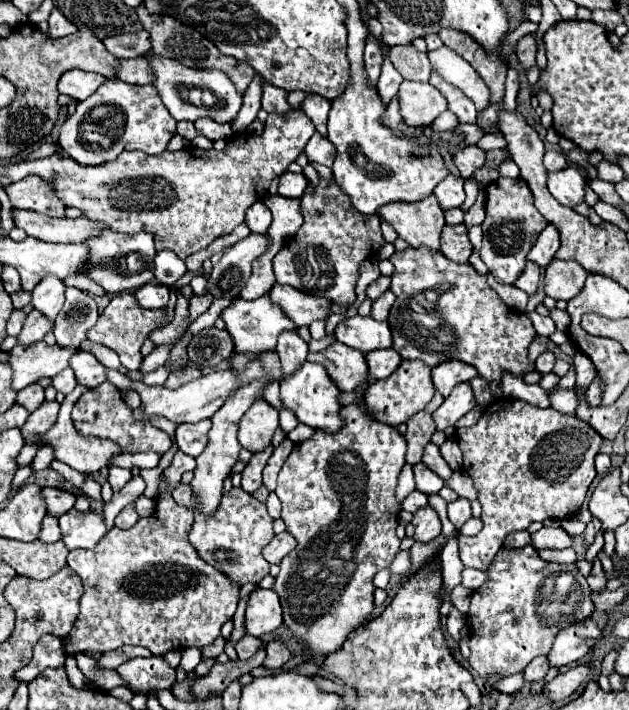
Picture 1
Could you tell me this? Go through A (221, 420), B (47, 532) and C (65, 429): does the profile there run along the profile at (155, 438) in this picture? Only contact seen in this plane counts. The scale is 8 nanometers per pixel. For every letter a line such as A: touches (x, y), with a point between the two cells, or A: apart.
A: apart
B: apart
C: touches (90, 435)

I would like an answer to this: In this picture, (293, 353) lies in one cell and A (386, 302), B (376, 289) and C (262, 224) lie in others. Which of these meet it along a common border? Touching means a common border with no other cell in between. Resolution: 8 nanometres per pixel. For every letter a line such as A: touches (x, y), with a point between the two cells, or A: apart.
A: apart
B: apart
C: apart

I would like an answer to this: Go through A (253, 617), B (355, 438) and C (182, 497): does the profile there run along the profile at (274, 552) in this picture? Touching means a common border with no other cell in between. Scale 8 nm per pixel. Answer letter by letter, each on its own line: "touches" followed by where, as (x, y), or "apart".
A: apart
B: touches (291, 549)
C: touches (262, 552)

